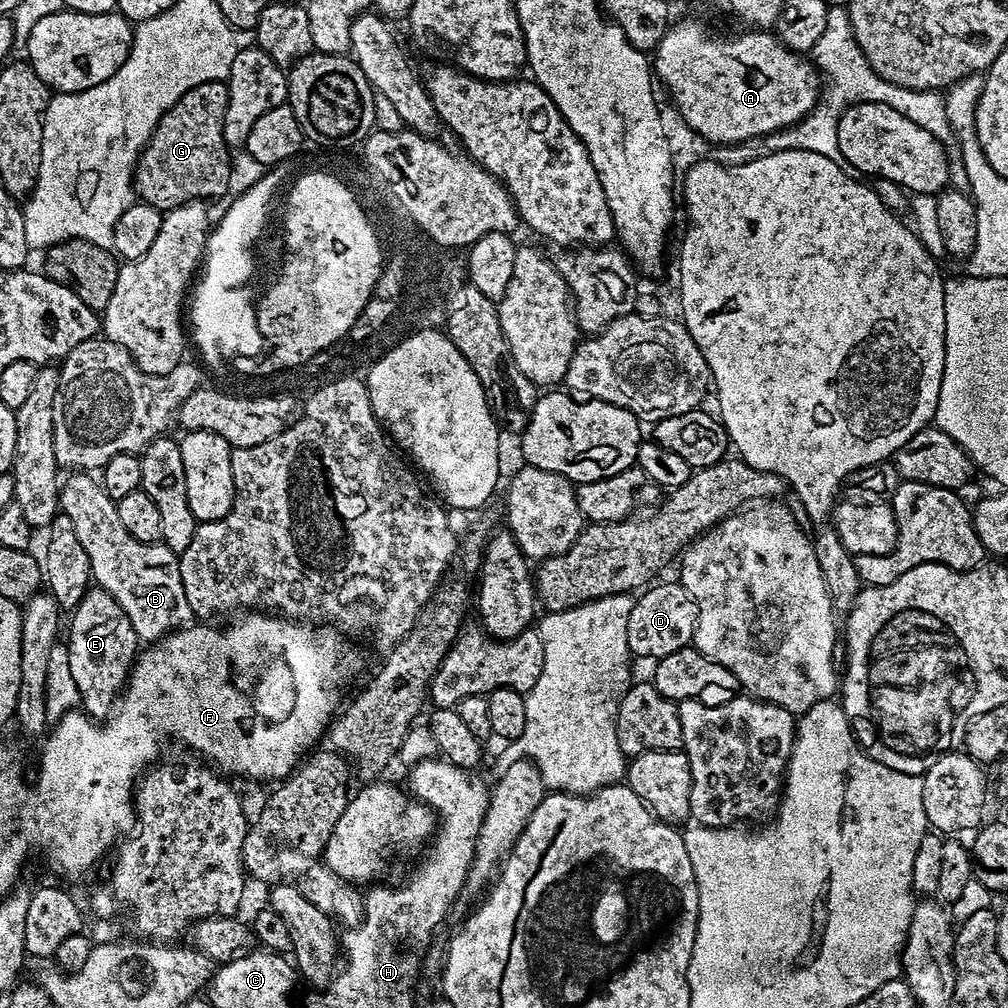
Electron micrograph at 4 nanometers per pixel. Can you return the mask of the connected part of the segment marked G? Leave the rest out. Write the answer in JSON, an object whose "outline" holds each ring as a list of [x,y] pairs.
{"outline":[[[211,80],[202,82],[186,94],[182,94],[182,98],[178,98],[176,105],[165,112],[151,140],[136,161],[134,192],[143,203],[154,208],[158,204],[175,204],[178,208],[183,205],[180,200],[185,204],[191,202],[188,196],[193,196],[195,200],[200,201],[200,192],[212,192],[212,188],[220,188],[220,184],[224,184],[224,176],[230,180],[233,179],[234,168],[228,165],[230,149],[224,140],[224,111],[227,101],[227,83],[223,80]]]}

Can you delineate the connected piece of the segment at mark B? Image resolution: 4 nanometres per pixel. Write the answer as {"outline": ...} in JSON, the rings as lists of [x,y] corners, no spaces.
{"outline":[[[80,470],[69,476],[72,477],[68,481],[64,480],[59,489],[59,507],[63,515],[74,522],[74,534],[78,534],[82,550],[86,550],[86,558],[90,558],[92,580],[102,590],[106,590],[106,594],[110,594],[110,598],[114,598],[118,606],[122,606],[126,618],[130,618],[130,626],[134,626],[137,641],[156,642],[168,633],[175,632],[177,628],[185,627],[193,619],[193,614],[186,602],[186,590],[182,586],[177,553],[171,552],[163,542],[147,544],[126,534],[126,526],[122,526],[122,518],[118,518],[116,501],[104,493],[103,483],[97,477],[96,480],[92,477],[95,475]]]}

